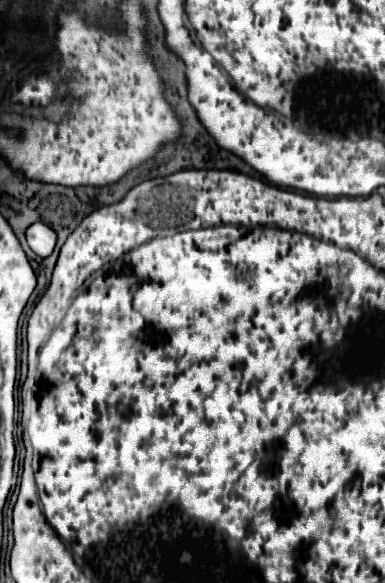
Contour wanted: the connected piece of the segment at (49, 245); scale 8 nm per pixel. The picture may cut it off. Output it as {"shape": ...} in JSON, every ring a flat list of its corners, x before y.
{"shape":[[35,222,27,228,27,244,39,258,51,256,51,252,55,250,55,242,57,234,47,224]]}

